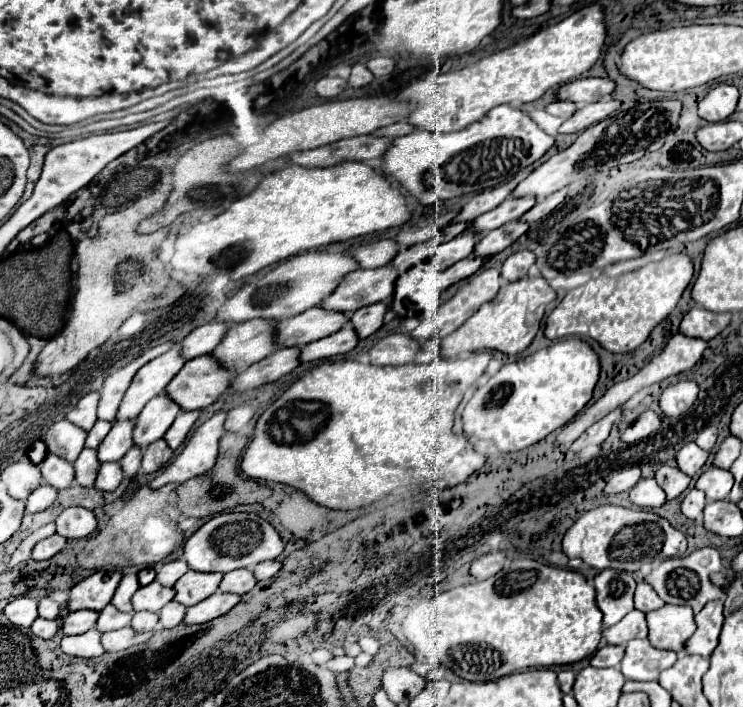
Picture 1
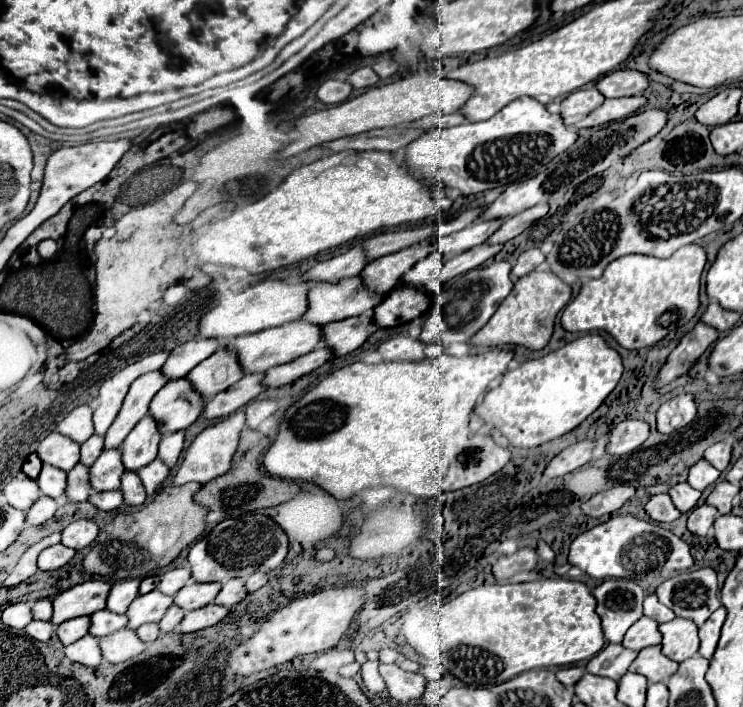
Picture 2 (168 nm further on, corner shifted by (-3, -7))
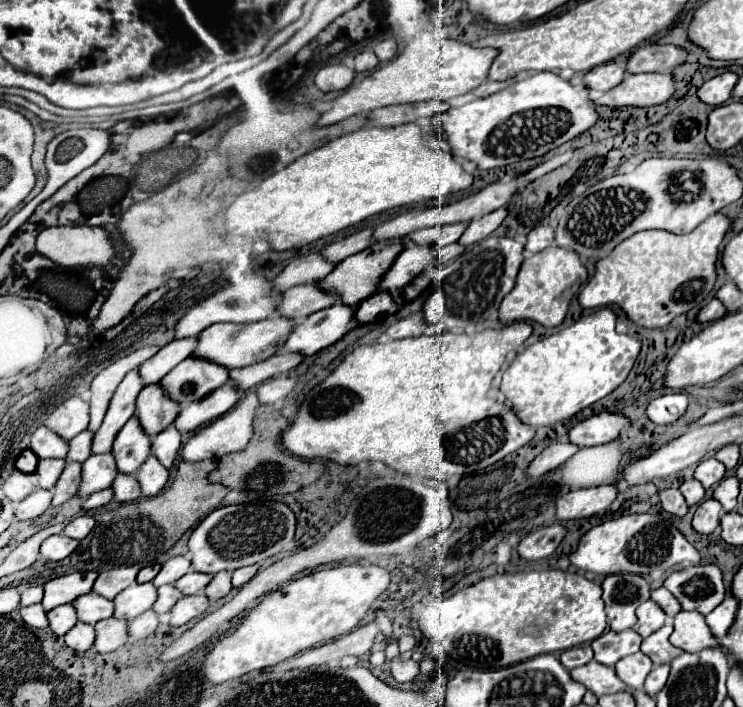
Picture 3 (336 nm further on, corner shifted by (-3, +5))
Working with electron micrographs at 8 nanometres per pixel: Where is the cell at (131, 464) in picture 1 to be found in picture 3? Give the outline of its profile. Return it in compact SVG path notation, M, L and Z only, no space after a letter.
M119 474L113 482L113 492L115 492L115 502L129 502L129 500L137 500L141 498L141 490L139 490L139 482L135 476L129 474Z

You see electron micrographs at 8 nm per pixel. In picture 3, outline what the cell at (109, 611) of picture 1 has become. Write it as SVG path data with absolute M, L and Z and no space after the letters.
M91 592L85 596L79 596L75 600L75 610L77 610L77 618L79 622L85 624L97 624L99 620L111 618L115 612L115 604L107 598L101 598L99 594Z

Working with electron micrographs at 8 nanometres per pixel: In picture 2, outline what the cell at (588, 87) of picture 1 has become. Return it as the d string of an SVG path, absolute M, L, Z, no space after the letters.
M623 68L623 70L613 70L605 74L599 82L597 88L603 92L607 98L621 98L621 96L635 96L641 94L649 86L649 76L639 70Z

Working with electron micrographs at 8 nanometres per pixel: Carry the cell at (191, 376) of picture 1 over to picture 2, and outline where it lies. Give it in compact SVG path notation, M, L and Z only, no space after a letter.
M185 378L167 382L149 404L149 414L161 434L185 430L203 412L203 398Z

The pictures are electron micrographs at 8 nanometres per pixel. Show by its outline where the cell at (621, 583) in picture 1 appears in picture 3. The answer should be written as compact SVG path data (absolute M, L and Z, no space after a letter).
M629 572L605 576L601 588L603 588L603 602L605 602L609 626L615 632L627 630L637 622L635 610L641 602L649 600L649 592L651 592L643 576Z

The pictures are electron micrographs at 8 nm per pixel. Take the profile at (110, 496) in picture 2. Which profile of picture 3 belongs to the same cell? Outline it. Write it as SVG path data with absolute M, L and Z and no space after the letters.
M105 488L105 490L99 490L95 494L91 494L85 504L83 504L83 510L91 510L91 508L101 508L105 504L109 504L113 500L113 488Z

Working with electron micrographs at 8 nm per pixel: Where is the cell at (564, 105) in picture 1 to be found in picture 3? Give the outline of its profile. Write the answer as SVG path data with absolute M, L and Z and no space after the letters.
M609 62L609 64L601 64L593 70L589 70L583 76L583 84L587 90L595 90L595 92L607 92L611 88L615 88L617 84L621 84L621 80L625 78L623 66L619 66L617 62Z

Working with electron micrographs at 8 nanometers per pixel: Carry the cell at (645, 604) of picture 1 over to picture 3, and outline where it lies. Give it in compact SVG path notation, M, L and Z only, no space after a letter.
M663 586L651 592L651 600L657 602L657 604L661 606L661 610L663 610L669 618L673 618L673 616L681 610L681 604L677 604L677 598L675 598L667 588L663 588Z

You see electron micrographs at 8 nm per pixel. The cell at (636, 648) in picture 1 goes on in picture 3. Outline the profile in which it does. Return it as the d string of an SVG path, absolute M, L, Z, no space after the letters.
M667 622L663 628L659 628L657 632L653 632L649 638L643 638L641 644L641 652L647 654L653 662L653 666L661 666L661 664L669 664L675 656L679 656L683 650L675 648L669 644L669 634L673 632L673 624Z

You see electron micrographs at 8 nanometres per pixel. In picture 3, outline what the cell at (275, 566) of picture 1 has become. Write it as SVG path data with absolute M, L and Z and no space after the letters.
M255 564L255 566L245 566L245 568L235 570L235 572L233 572L233 586L235 586L235 588L243 586L245 582L249 582L249 580L255 576L257 570L259 570L259 564Z

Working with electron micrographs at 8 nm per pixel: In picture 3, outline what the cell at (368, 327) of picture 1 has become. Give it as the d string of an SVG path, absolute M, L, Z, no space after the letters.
M335 304L319 310L295 326L283 346L283 352L301 352L311 356L341 340L351 330L353 318L355 308L347 304Z

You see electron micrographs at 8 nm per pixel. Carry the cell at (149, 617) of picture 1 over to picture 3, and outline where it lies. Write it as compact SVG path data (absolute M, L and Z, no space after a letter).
M147 610L129 622L129 634L133 640L143 640L149 634L153 634L157 626L159 626L159 616L153 610Z

